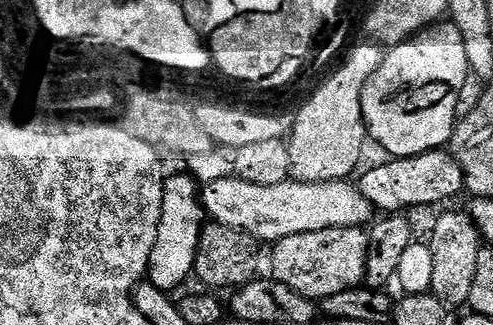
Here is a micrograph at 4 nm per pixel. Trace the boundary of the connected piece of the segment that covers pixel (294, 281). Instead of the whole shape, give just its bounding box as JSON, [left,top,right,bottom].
[272,227,369,301]

